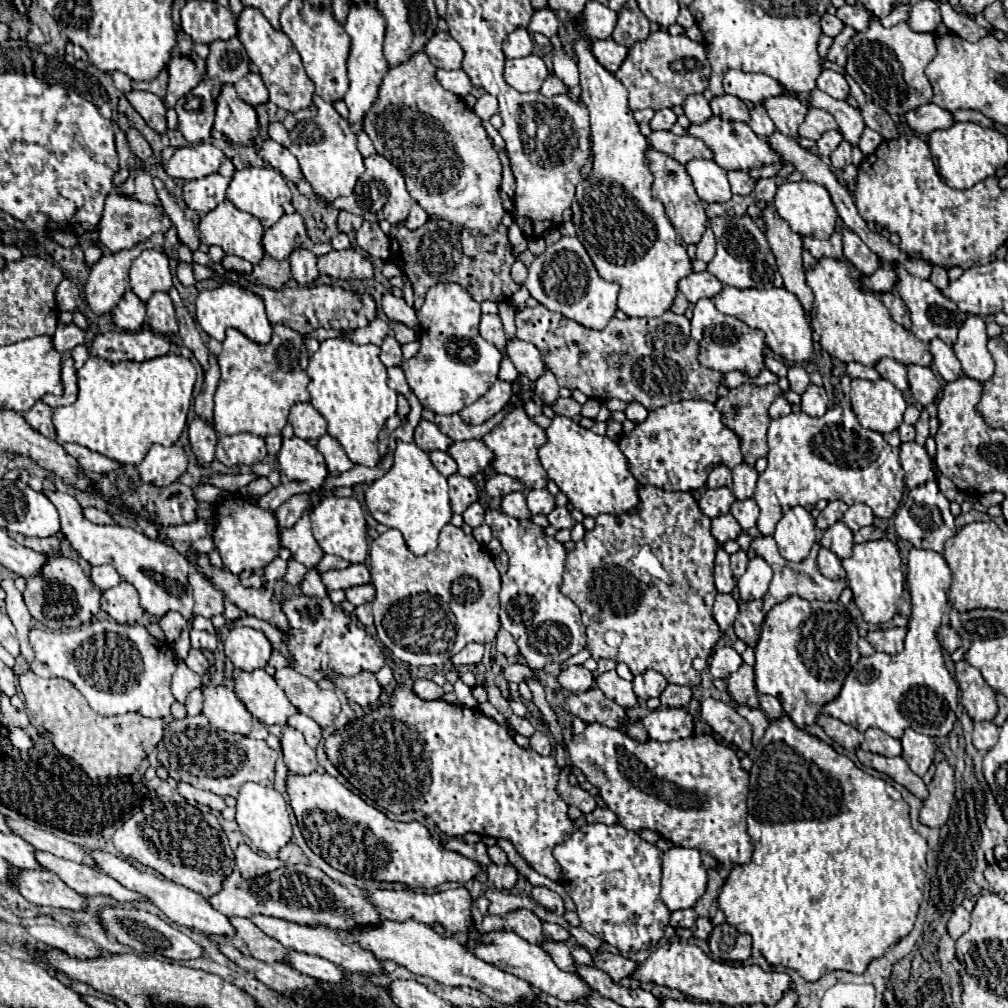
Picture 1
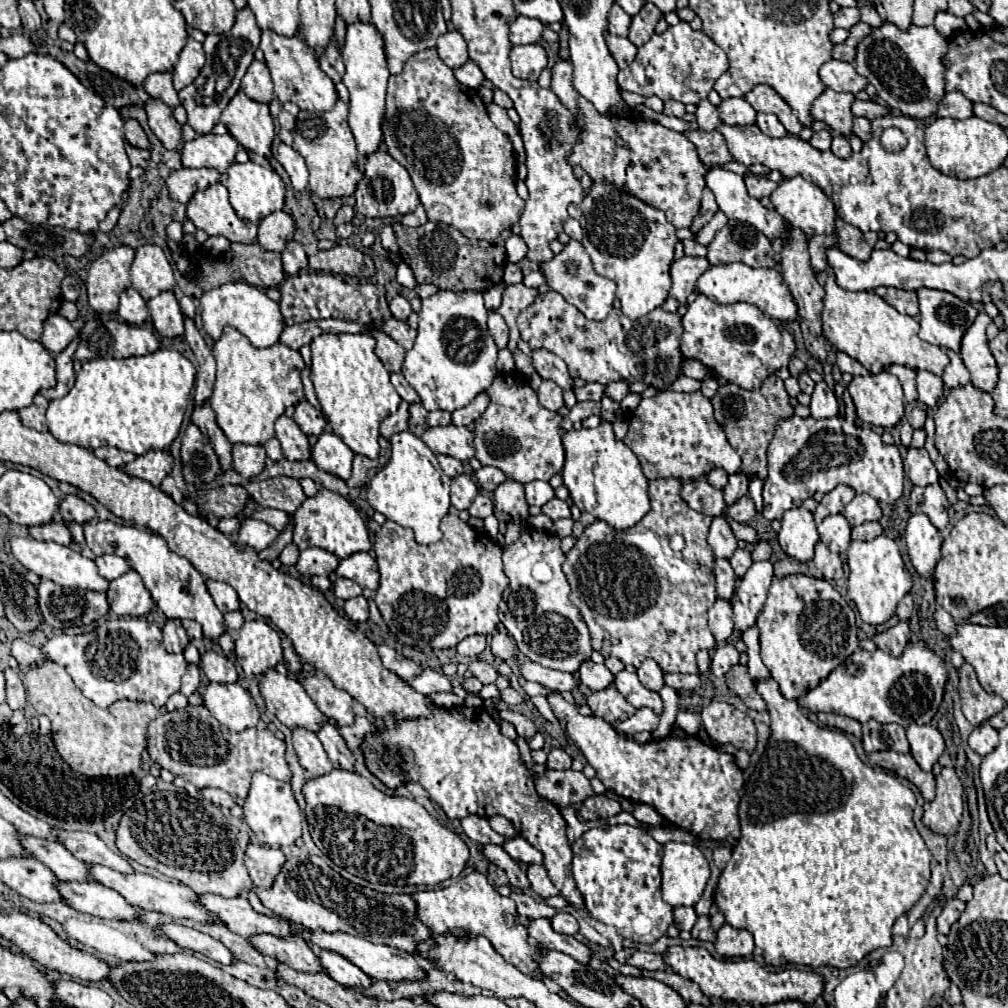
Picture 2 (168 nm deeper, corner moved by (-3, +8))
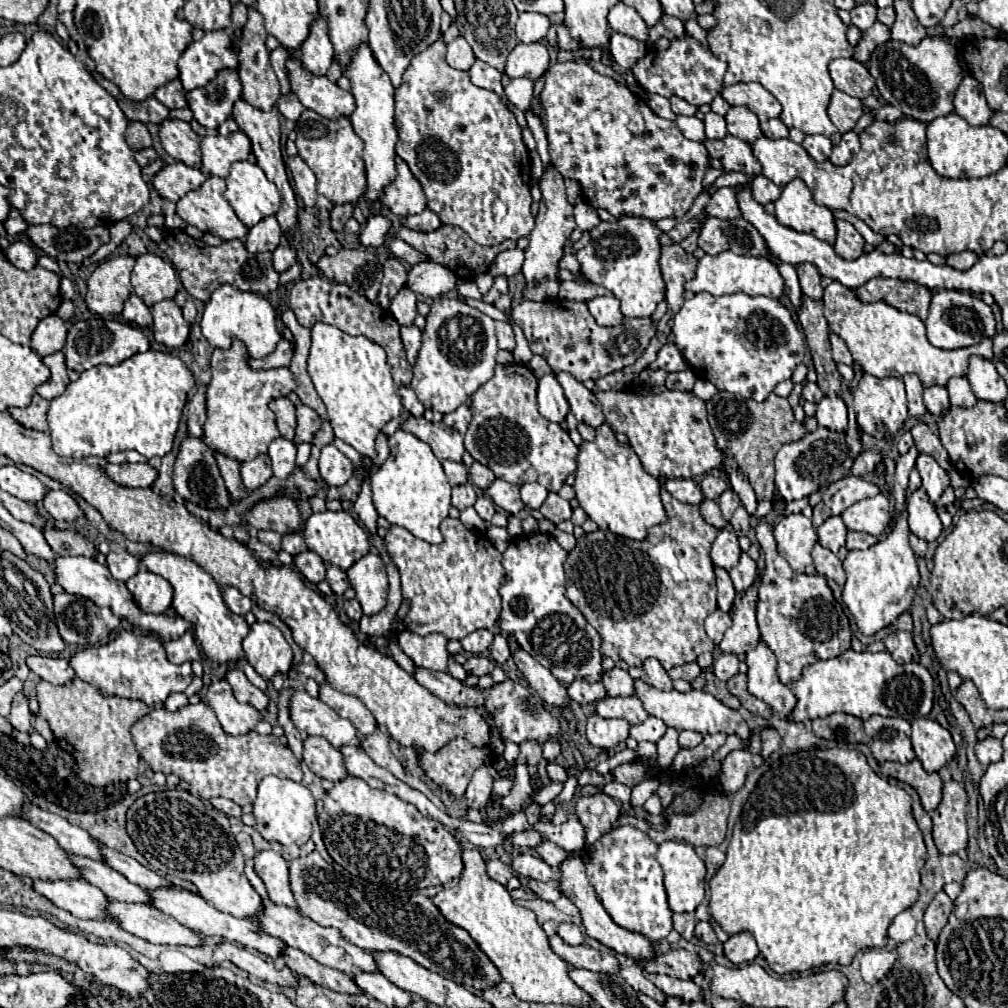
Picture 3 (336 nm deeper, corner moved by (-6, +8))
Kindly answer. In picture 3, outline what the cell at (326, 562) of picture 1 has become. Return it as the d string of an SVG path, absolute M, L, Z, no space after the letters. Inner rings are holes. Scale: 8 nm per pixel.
M310 550L304 552L304 554L298 554L294 564L296 564L296 568L300 570L300 574L302 574L308 582L312 582L312 584L322 582L324 576L326 576L326 566L324 566L322 558L320 558L318 554L310 552Z

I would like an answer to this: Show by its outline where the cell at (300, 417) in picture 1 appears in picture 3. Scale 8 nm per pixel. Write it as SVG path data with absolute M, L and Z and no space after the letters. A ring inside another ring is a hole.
M298 406L296 408L296 436L294 436L294 444L302 444L302 442L310 442L316 434L316 430L320 428L320 418L318 414L308 408L308 406Z

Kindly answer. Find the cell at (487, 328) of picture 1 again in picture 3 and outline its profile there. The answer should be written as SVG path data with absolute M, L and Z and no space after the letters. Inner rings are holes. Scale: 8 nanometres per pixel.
M496 322L496 336L498 336L498 348L510 350L510 352L514 350L514 346L516 346L514 332L508 322Z

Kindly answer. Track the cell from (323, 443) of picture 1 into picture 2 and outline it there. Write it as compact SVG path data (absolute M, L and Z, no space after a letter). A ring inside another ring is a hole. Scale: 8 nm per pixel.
M323 432L313 446L313 462L317 468L335 474L343 480L351 476L351 460L353 460L353 450L333 432Z

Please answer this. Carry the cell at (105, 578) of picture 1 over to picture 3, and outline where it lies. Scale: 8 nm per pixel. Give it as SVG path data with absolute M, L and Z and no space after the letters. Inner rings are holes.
M114 550L106 556L108 568L112 572L112 576L120 582L126 582L128 578L132 578L138 572L138 560L126 552L126 550Z

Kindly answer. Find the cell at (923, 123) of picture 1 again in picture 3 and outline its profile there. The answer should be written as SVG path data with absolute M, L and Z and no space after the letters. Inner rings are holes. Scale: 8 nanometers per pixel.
M970 74L964 76L956 90L954 110L972 126L986 126L994 116L994 110L988 108L988 102L984 100L980 82Z

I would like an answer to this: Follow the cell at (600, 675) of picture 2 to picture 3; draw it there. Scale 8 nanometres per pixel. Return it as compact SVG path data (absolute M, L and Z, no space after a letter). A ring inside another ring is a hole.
M612 668L610 674L604 672L602 684L608 696L632 696L634 694L634 678L622 668Z

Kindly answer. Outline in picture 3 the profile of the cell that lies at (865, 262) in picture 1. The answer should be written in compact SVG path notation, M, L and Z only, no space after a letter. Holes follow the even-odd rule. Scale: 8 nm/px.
M836 220L836 232L836 254L844 260L856 260L864 252L864 238L846 220Z

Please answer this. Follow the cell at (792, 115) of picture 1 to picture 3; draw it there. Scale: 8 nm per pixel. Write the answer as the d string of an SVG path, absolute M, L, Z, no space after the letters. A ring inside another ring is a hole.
M732 84L732 86L724 86L720 94L730 106L750 108L760 122L778 118L782 112L780 102L760 84Z

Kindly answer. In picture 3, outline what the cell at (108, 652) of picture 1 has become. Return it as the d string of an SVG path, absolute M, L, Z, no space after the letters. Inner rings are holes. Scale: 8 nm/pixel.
M122 630L116 640L104 646L86 646L78 650L70 658L70 664L80 680L96 686L102 694L142 700L150 708L164 702L172 692L184 692L194 678L188 662L180 666L168 662L160 638L152 634L138 634L134 630Z

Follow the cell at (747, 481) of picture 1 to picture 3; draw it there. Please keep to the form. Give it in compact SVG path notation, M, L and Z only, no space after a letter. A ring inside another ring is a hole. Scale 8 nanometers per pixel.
M728 488L728 490L720 496L718 506L720 506L720 510L722 510L724 520L730 520L730 518L732 518L732 514L734 514L734 510L740 506L740 498L736 496L736 492L734 492L732 488Z

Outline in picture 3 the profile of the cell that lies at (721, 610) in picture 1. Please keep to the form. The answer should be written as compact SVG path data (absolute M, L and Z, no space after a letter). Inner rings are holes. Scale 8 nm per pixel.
M716 610L714 614L708 616L708 620L706 620L706 624L704 624L704 630L706 630L708 638L710 638L714 644L720 644L722 636L724 636L724 632L730 628L730 624L732 624L730 614Z

